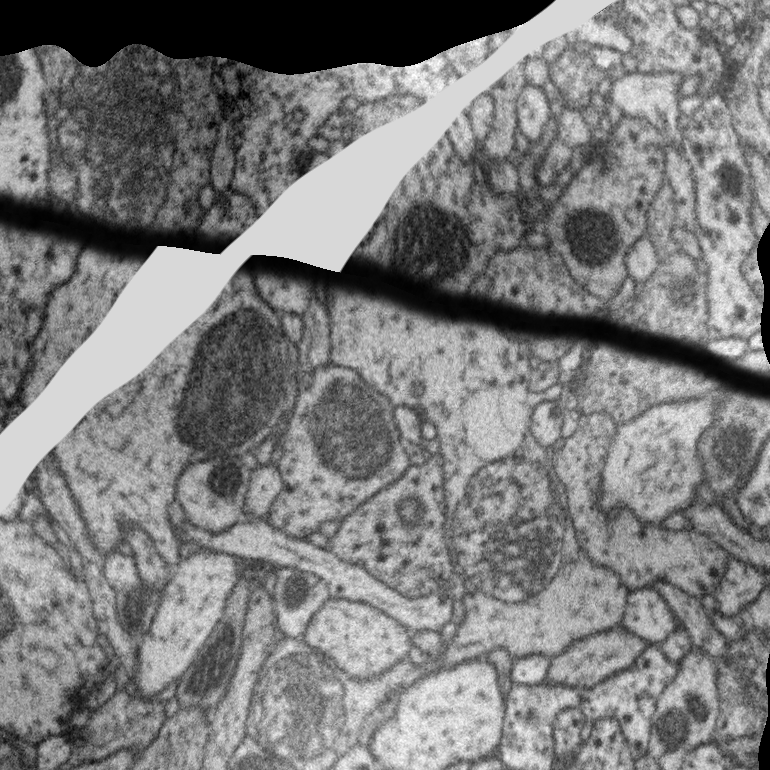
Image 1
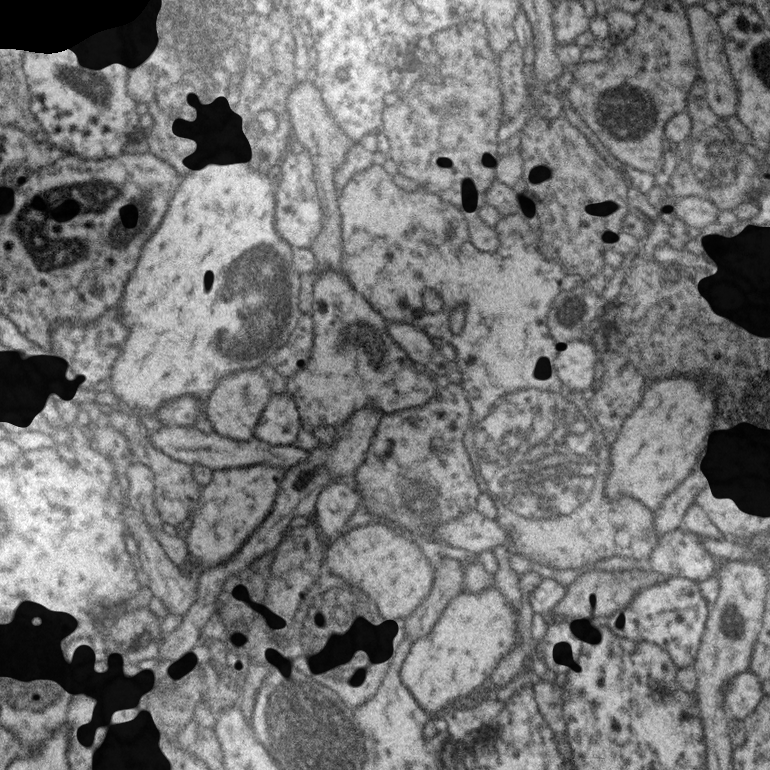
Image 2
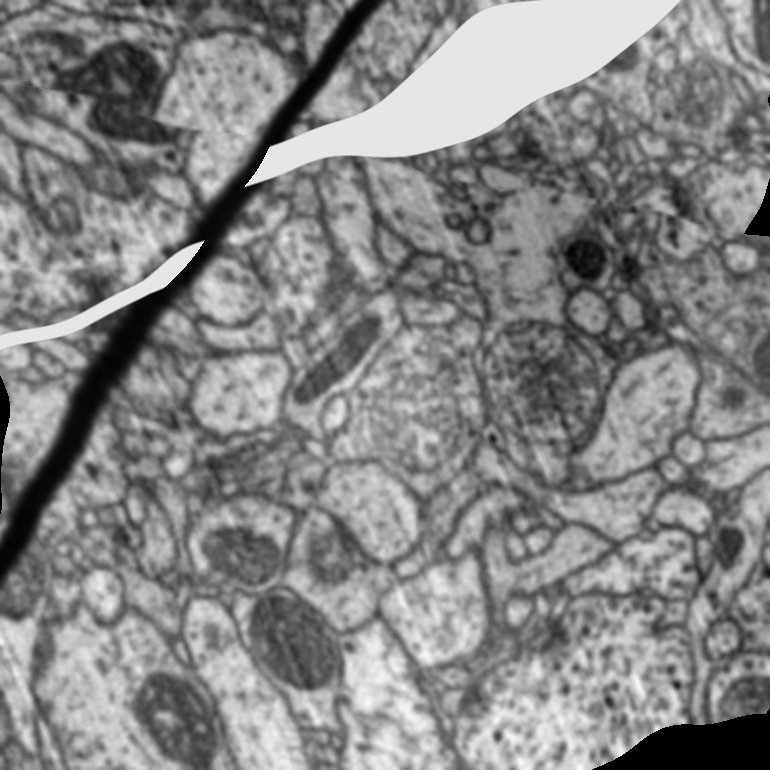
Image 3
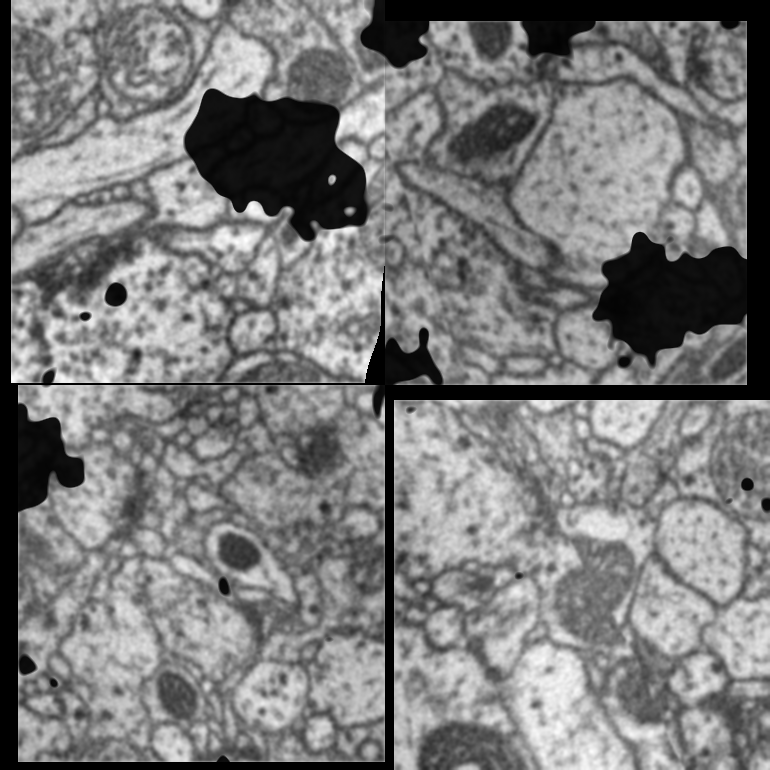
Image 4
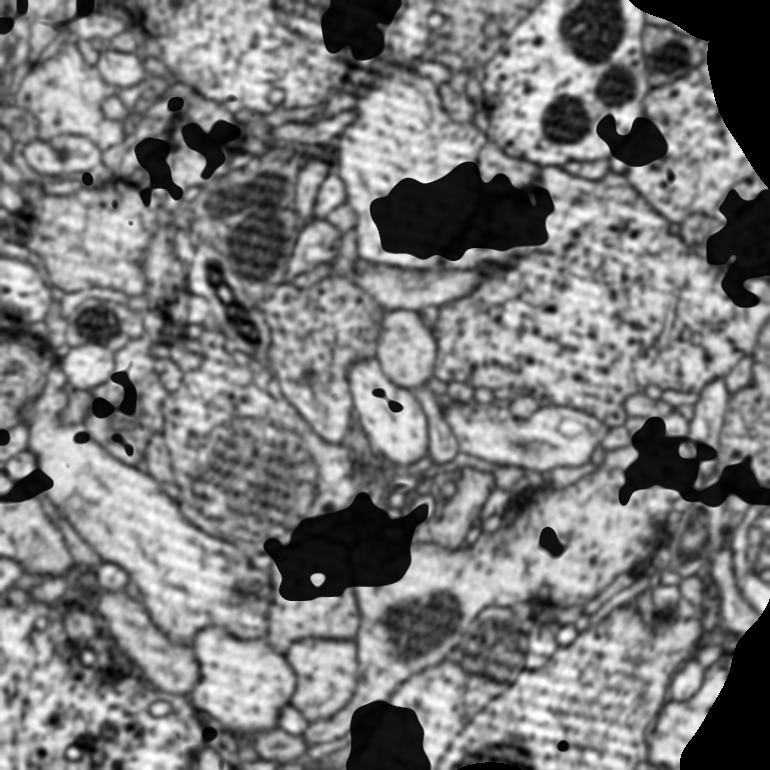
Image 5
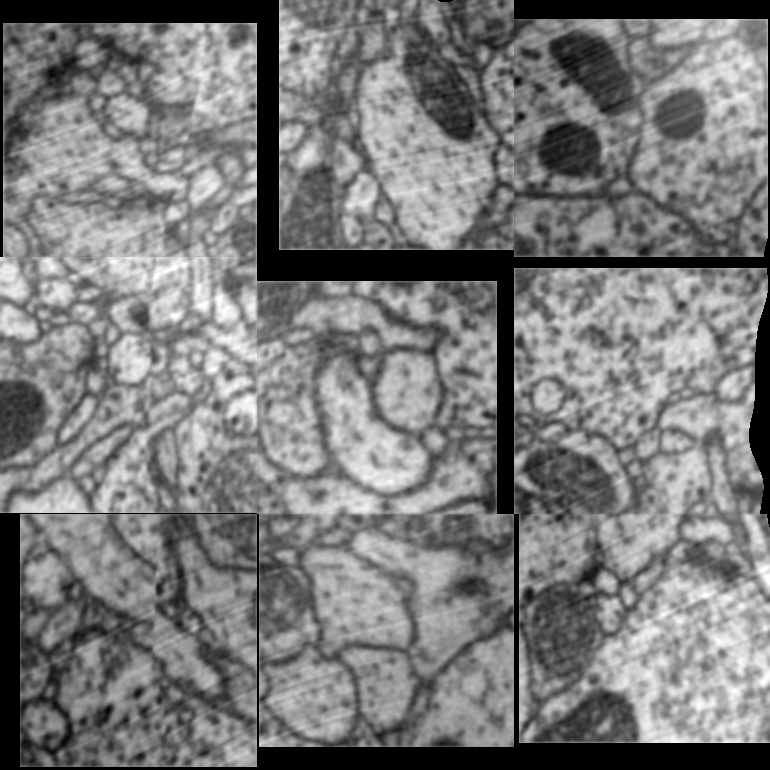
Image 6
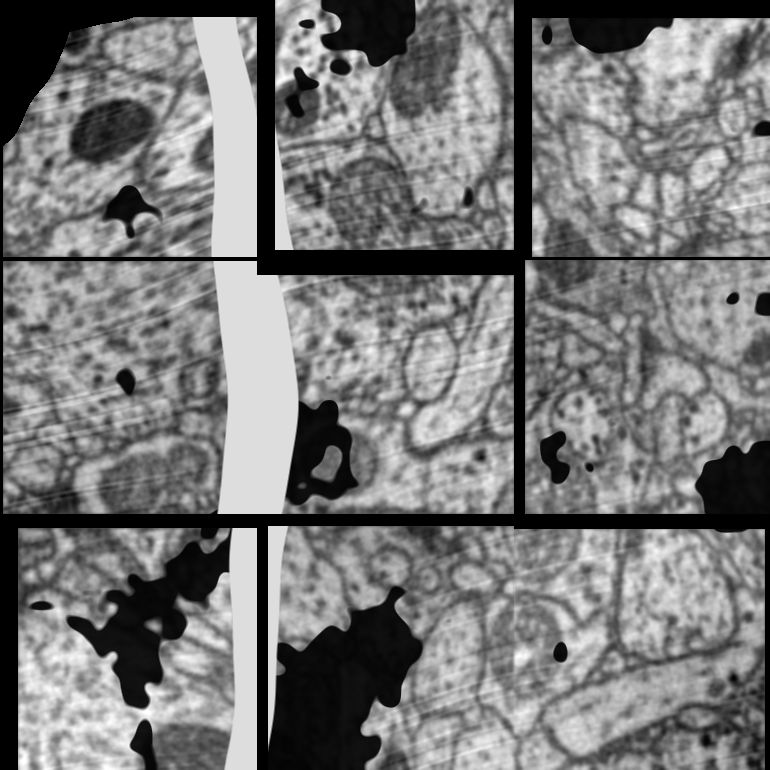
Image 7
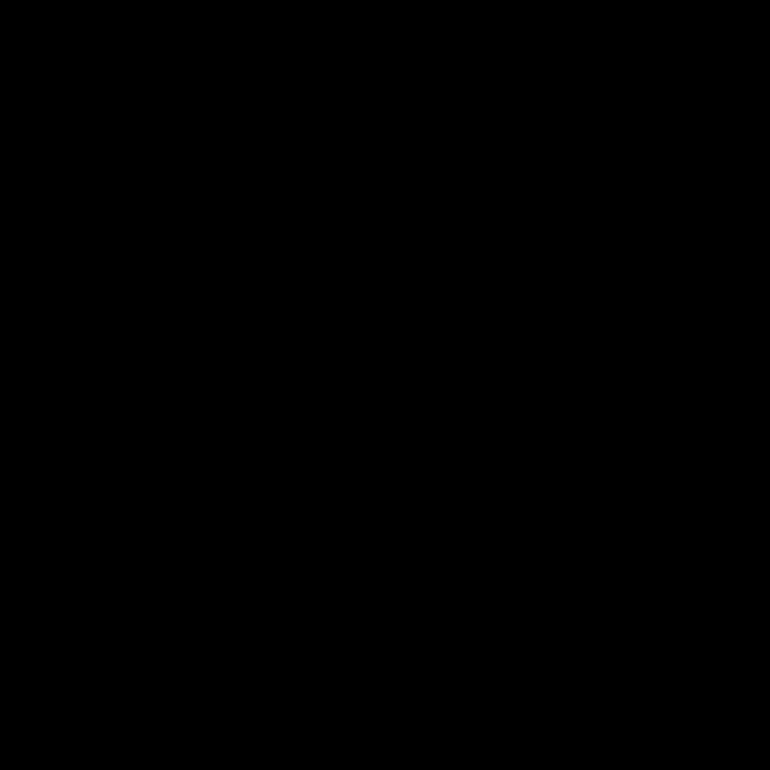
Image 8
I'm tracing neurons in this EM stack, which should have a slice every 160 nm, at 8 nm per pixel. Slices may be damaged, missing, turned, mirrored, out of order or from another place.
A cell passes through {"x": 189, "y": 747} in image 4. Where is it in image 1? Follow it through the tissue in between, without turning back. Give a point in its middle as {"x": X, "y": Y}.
{"x": 548, "y": 418}

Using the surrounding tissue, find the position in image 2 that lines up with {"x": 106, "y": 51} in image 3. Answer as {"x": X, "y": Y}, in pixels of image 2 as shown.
{"x": 123, "y": 198}

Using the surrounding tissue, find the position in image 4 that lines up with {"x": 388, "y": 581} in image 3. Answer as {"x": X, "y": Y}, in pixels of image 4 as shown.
{"x": 723, "y": 597}

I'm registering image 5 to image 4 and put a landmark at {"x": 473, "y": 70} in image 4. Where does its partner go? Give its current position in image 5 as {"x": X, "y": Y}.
{"x": 575, "y": 146}

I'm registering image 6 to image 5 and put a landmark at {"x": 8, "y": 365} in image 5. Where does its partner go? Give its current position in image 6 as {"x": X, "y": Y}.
{"x": 56, "y": 359}

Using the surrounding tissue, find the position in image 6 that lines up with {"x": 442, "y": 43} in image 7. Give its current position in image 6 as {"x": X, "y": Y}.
{"x": 410, "y": 53}

